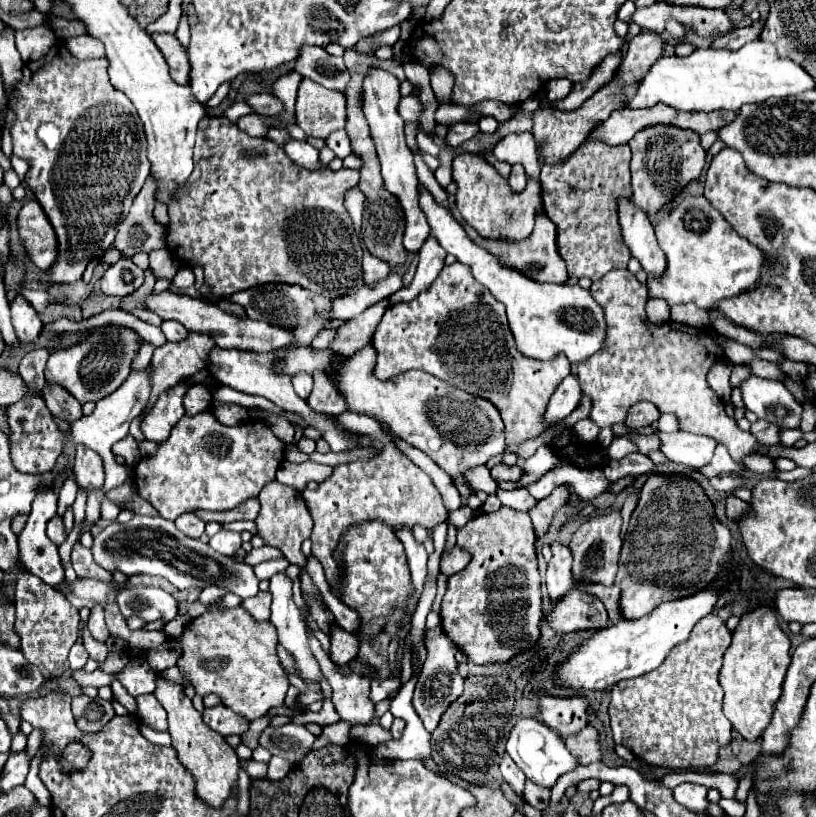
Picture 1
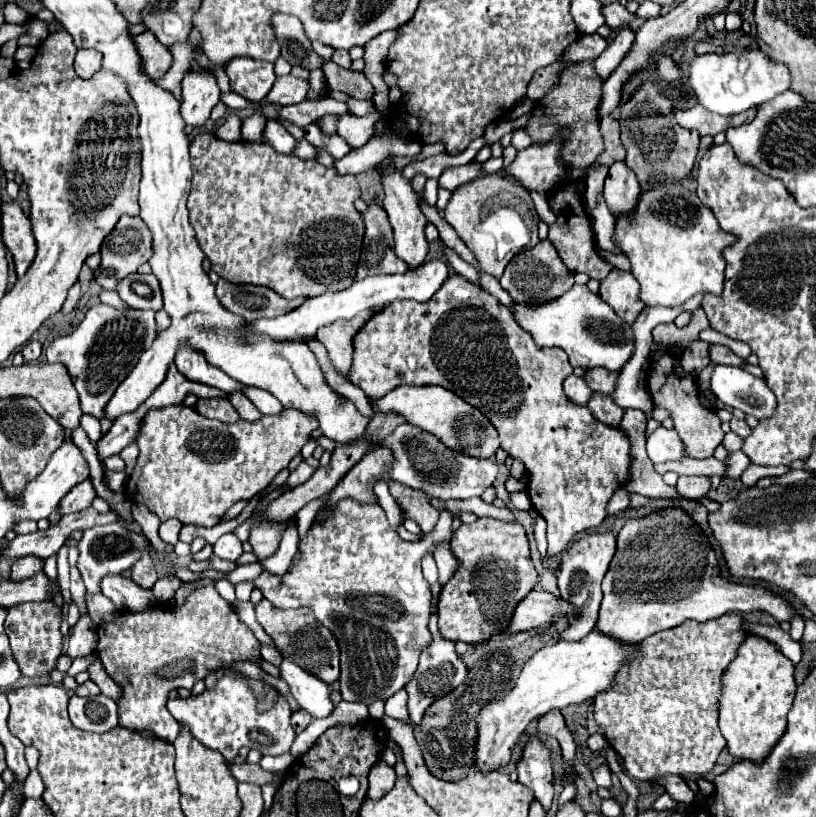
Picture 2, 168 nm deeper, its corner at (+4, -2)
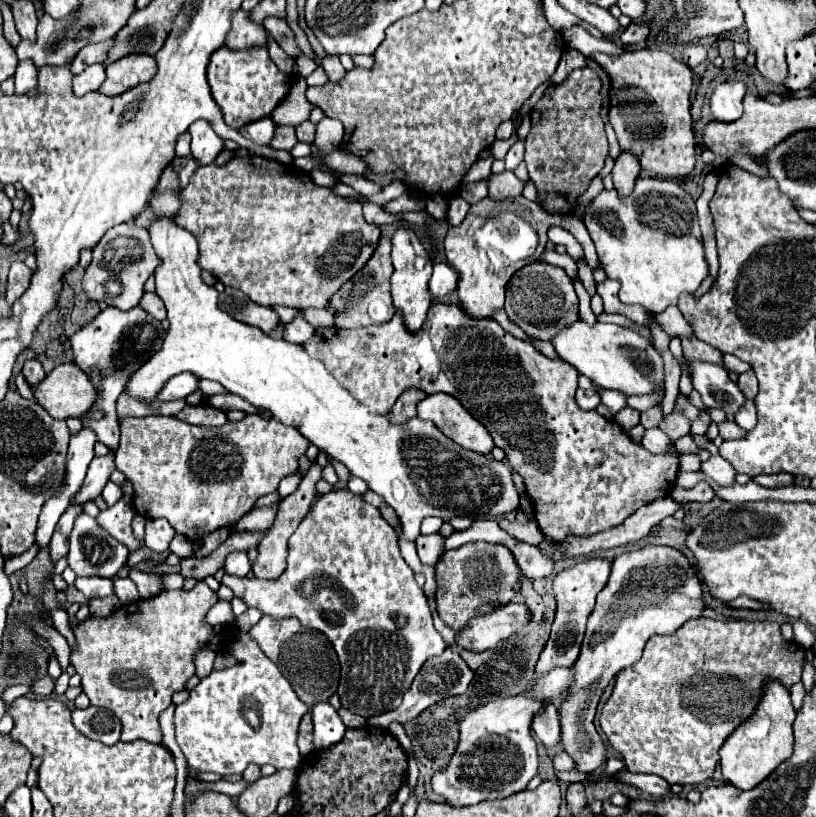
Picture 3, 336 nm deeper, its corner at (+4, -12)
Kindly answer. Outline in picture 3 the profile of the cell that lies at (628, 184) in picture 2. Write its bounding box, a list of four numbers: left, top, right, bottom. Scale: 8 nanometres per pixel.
[613,150,641,196]

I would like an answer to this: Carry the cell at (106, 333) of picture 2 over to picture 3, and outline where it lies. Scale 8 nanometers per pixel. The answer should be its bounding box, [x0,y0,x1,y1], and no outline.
[69,306,167,452]

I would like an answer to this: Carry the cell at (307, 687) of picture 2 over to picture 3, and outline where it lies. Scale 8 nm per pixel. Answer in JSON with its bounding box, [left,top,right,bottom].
[309,702,347,750]

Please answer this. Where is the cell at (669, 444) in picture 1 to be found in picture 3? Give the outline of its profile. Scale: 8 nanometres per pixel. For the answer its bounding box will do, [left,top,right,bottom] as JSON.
[641,428,671,454]

